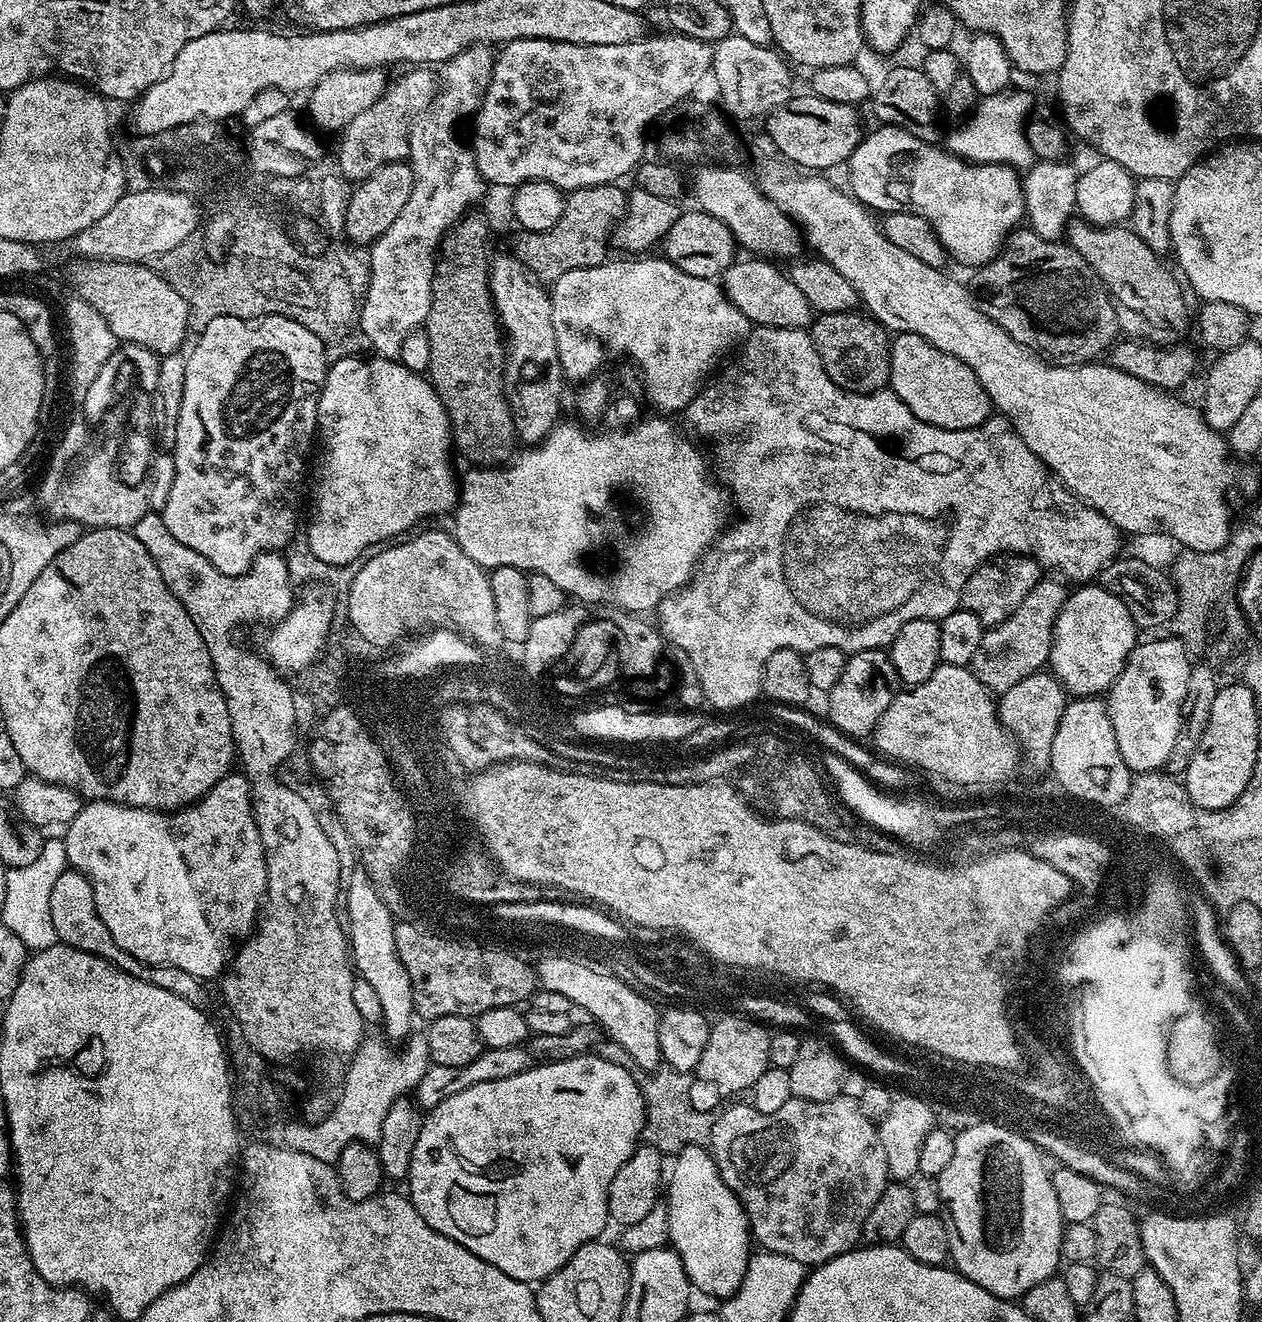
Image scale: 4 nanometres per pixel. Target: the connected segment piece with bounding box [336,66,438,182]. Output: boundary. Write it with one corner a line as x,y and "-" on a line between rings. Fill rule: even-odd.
412,66
404,72
400,77
393,79
386,91
382,94
382,98
378,98
378,102
374,102
374,106
369,106
367,110
362,110
362,114
358,114
358,118
354,118
354,122
350,122
339,133
340,149
336,152
336,160
340,163
340,172
346,179
351,182
359,182
372,176
374,170
378,170
384,164
398,164
407,157
408,154
408,133
410,126
415,124
431,106
436,98
438,91
438,76
431,67
428,66

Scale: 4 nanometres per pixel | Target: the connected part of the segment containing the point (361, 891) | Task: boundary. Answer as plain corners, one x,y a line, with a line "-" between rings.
356,870
351,873
350,879
347,881
346,891
342,896
342,908
348,911
348,920
346,916
346,935
350,945
350,955
352,957
352,966
355,975
359,979
370,982
370,987
377,992
378,999
382,1005
382,1029
383,1035
389,1041
400,1040
407,1041
408,1037
413,1035
412,1020
417,1019
416,1007
414,1006
414,986
410,982
410,974
406,974
406,966
402,966
402,958
398,958
398,946
394,942
394,930
396,924
392,916
393,909
387,908
383,898
376,893
376,887
372,885
368,879
368,873
363,870

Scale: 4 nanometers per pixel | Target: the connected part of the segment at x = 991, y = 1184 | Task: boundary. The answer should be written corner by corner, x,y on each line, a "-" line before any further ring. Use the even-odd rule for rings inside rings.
980,1123
976,1126
970,1126
969,1129
956,1136
954,1158
950,1162
950,1166
946,1166
946,1170
942,1170
942,1174
938,1178
940,1181
942,1219
948,1235
948,1254
955,1271
970,1278
970,1282
982,1286
982,1290
990,1290
990,1294
1003,1300
1019,1301
1026,1294
1026,1290
1031,1290
1032,1287
1038,1286
1038,1282
1046,1282
1046,1278
1057,1275
1062,1264
1060,1251
1062,1250
1062,1234
1065,1223
1062,1218
1062,1210
1058,1210
1058,1198
1054,1198
1054,1186
1052,1185
1049,1165
1044,1165
1043,1159
1045,1160
1045,1157
1036,1145
1026,1138
1020,1137
1013,1130
1004,1128
1002,1124

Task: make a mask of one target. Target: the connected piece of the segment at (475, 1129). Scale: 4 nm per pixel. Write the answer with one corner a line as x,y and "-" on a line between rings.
595,1054
570,1056
563,1060
540,1062
525,1072
515,1074
512,1078
501,1081
478,1082
446,1098
446,1102
438,1102
423,1117
424,1125
418,1134
418,1143
414,1145
414,1158
410,1158
410,1170
406,1181
407,1195
418,1214
438,1234
466,1246
478,1258
490,1262
490,1266
498,1266
502,1274
510,1274
510,1278
518,1278
525,1282
543,1282
554,1275
583,1244
601,1235
604,1227
609,1227
608,1191
610,1182
622,1166
634,1154
641,1143
644,1130
644,1095
640,1092
637,1077
622,1066
614,1066
614,1062
606,1062
606,1058

